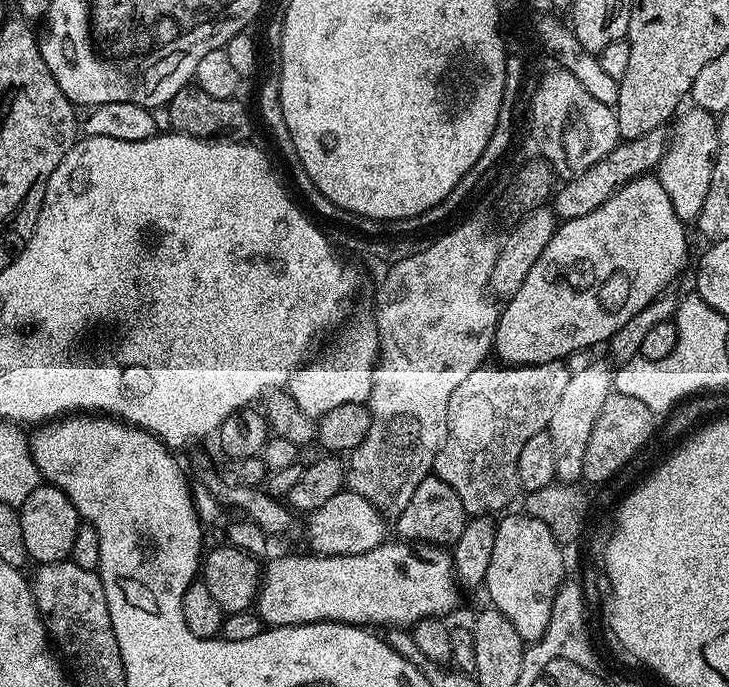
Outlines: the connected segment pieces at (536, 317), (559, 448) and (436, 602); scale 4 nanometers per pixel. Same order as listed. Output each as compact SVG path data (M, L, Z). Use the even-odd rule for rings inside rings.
M649 174L639 176L630 181L629 184L623 184L606 202L602 202L596 210L590 210L582 218L565 220L557 227L549 244L543 250L541 257L538 258L534 266L530 267L529 274L526 275L525 282L519 287L518 292L507 298L500 313L500 320L496 324L496 338L494 341L494 356L501 365L515 366L518 364L545 364L555 360L567 361L570 354L583 352L585 350L595 349L595 344L603 345L611 340L613 334L622 330L638 310L650 306L665 291L664 288L680 271L684 268L684 263L688 260L688 236L684 233L686 228L685 221L674 214L674 206L670 206L670 198L666 195L666 190L662 190L662 182L655 175Z
M594 362L586 370L578 370L569 375L566 390L554 409L547 426L548 436L554 442L554 462L556 463L556 480L576 482L582 477L582 458L586 458L586 444L590 442L590 432L598 414L602 411L602 402L614 391L614 372L610 367Z
M385 542L366 554L353 556L276 556L262 568L260 588L256 592L254 611L261 625L285 628L299 624L317 624L332 620L336 624L373 626L411 626L420 620L448 618L460 604L461 585L452 567L452 557L443 547L419 542Z

